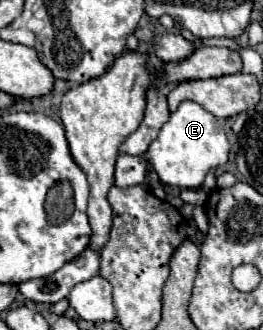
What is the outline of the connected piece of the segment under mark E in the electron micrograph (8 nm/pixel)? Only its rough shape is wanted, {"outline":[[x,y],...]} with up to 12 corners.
{"outline":[[181,101],[147,157],[171,187],[227,163],[215,115]]}

